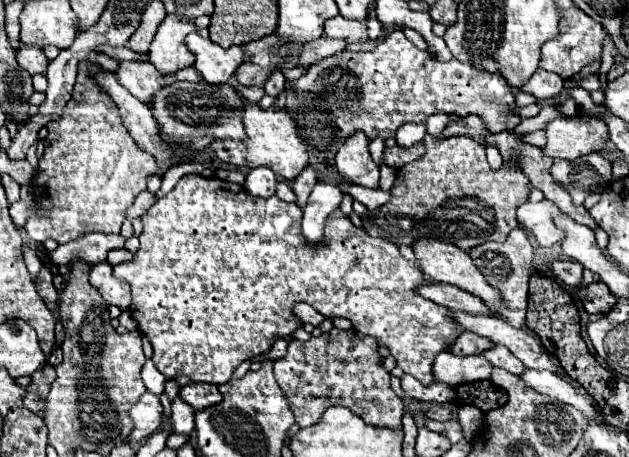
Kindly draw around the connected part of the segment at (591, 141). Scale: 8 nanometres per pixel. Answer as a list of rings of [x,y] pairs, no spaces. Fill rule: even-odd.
[[[575,114],[571,118],[555,118],[545,128],[547,146],[543,148],[551,158],[575,160],[579,156],[601,152],[609,140],[609,128],[601,116]]]

